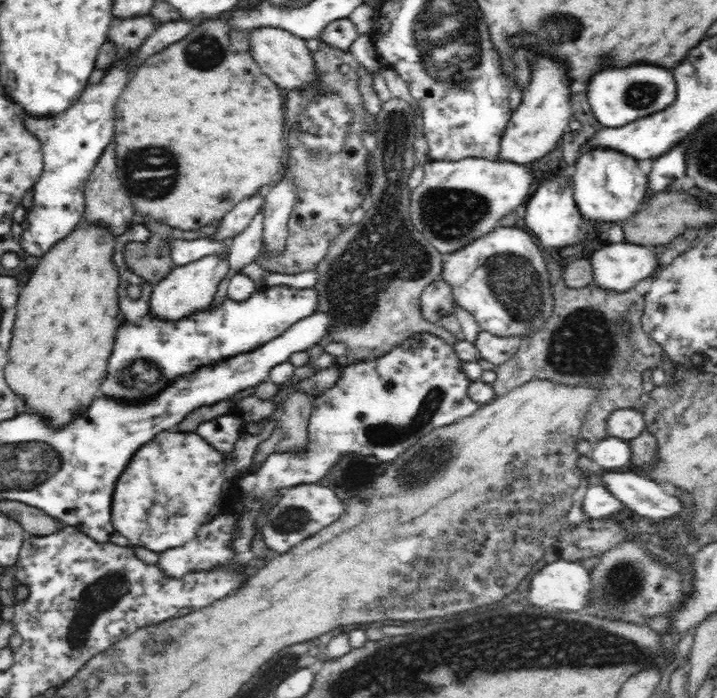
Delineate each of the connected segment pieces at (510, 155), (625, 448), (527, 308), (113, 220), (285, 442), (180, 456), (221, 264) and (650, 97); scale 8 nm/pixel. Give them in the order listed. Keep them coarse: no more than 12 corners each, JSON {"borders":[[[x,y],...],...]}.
{"borders":[[[529,58],[533,80],[499,140],[502,161],[534,162],[572,120],[570,82]],[[614,436],[593,443],[595,471],[631,467],[628,442]],[[499,226],[444,258],[480,330],[522,338],[550,318],[534,238]],[[110,141],[85,184],[85,214],[114,235],[135,210],[117,172]],[[290,392],[268,440],[258,444],[257,471],[273,453],[302,454],[309,444],[312,397]],[[160,432],[118,480],[112,524],[152,552],[186,544],[223,454]],[[226,254],[173,268],[154,284],[150,317],[178,321],[208,308]],[[640,62],[602,70],[586,96],[602,126],[668,108],[671,69]]]}

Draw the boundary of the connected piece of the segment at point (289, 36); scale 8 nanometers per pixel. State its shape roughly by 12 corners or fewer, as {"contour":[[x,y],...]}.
{"contour":[[290,31],[250,32],[250,53],[280,89],[318,86],[313,52]]}

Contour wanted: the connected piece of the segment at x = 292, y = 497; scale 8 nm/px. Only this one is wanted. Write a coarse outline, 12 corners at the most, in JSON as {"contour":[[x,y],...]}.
{"contour":[[294,486],[266,514],[262,538],[282,555],[346,510],[328,486]]}

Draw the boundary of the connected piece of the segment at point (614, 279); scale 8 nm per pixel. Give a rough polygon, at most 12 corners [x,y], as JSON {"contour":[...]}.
{"contour":[[603,243],[591,252],[594,283],[625,291],[658,270],[654,248]]}

